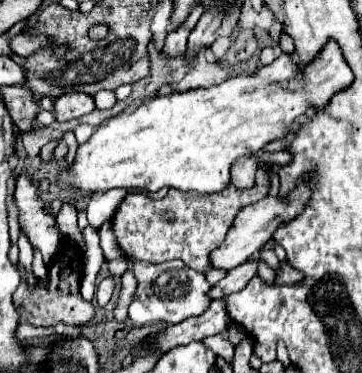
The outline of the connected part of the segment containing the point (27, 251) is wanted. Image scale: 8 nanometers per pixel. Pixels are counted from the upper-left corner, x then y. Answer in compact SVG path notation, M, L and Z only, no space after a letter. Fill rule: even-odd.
M23 231L19 233L19 241L17 241L17 245L19 245L19 261L21 261L21 265L23 265L23 267L25 267L25 271L27 271L27 283L29 283L29 285L33 285L33 283L35 283L33 273L31 273L33 247L29 245L29 239L25 237L25 233L23 233Z

